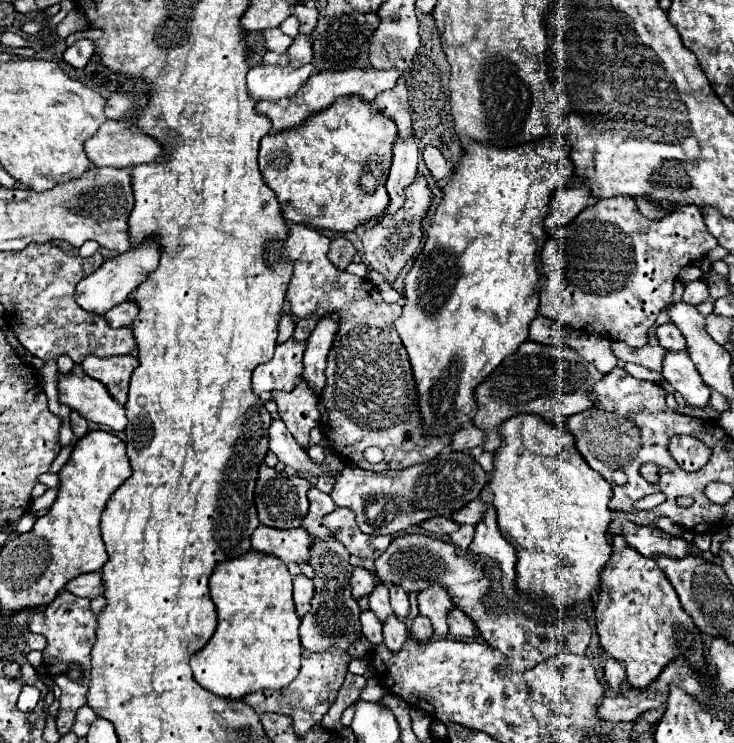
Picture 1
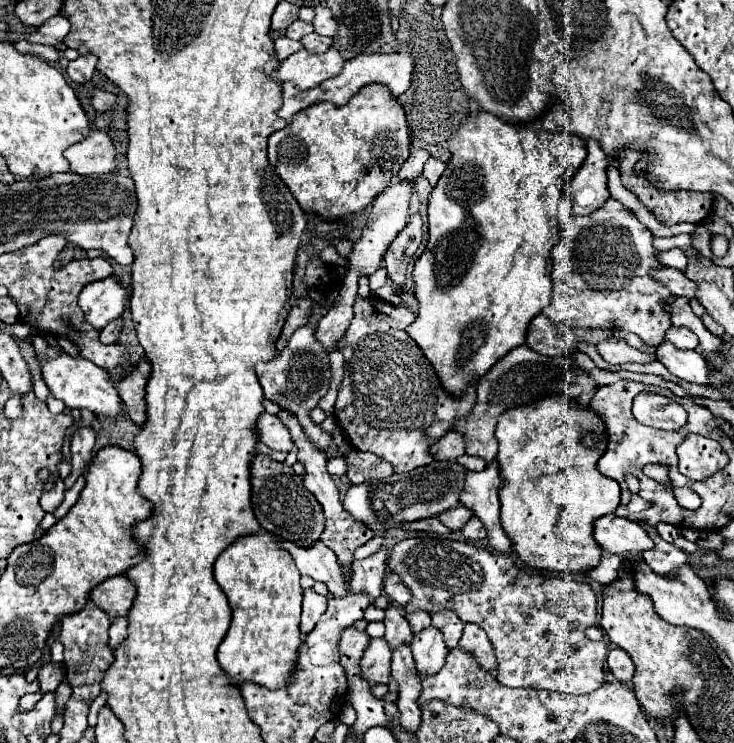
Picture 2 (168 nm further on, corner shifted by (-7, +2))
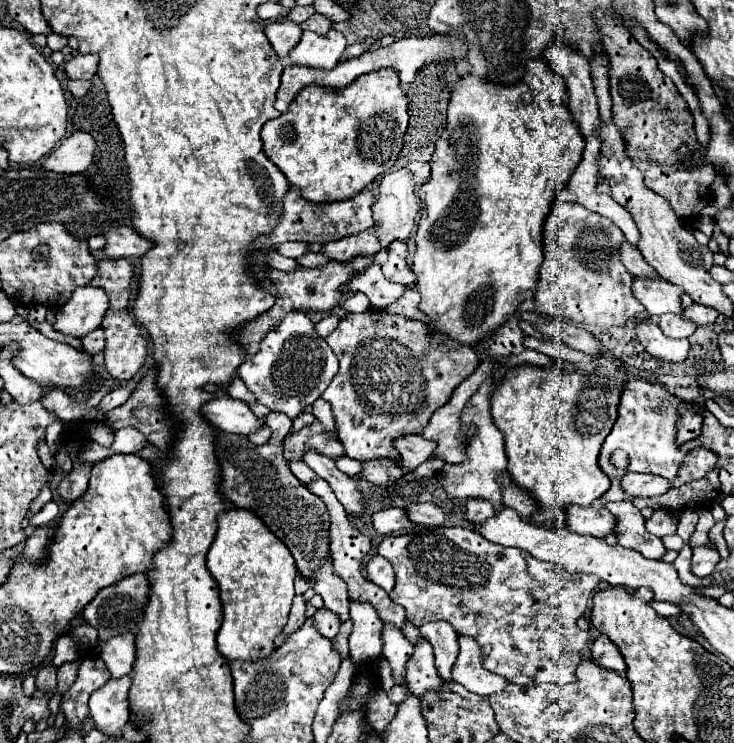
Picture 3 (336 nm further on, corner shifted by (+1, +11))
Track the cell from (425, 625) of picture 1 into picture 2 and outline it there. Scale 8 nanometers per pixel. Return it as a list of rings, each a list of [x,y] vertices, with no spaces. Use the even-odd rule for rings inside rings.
[[[434,626],[416,634],[410,648],[416,660],[416,670],[420,674],[436,674],[444,666],[448,650],[444,638],[440,636],[440,630],[436,630]]]

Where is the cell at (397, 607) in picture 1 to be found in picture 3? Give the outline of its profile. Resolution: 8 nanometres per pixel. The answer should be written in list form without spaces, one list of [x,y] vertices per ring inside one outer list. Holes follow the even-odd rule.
[[[380,555],[372,557],[366,565],[366,573],[368,573],[368,579],[372,583],[382,587],[384,591],[392,591],[392,587],[394,587],[394,569],[384,557],[380,557]]]

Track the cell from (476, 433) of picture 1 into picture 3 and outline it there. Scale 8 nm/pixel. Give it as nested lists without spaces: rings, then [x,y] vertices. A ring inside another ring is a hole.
[[[408,435],[408,437],[396,439],[396,449],[400,451],[400,457],[404,463],[402,469],[408,473],[432,457],[436,449],[436,441],[424,439],[422,435]]]

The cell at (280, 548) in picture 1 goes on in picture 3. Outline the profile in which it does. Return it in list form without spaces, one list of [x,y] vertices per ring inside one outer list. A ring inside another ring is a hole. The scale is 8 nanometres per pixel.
[[[328,557],[320,563],[320,567],[314,569],[312,577],[310,577],[314,591],[324,599],[324,607],[334,611],[342,621],[348,619],[348,589],[344,585],[344,581],[334,575],[332,571],[332,561],[328,561]]]

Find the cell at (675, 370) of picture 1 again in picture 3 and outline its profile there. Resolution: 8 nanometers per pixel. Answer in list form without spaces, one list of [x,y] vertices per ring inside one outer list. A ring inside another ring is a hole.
[[[644,319],[636,325],[636,335],[638,341],[646,347],[646,351],[660,361],[682,363],[688,357],[688,339],[668,339],[650,319]]]

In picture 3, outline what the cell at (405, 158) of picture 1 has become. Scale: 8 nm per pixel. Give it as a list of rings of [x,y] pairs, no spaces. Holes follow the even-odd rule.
[[[370,227],[370,229],[362,231],[362,233],[348,235],[348,237],[340,239],[340,241],[326,243],[322,247],[322,253],[326,253],[330,260],[350,263],[356,257],[374,257],[376,253],[380,253],[380,241],[378,241],[376,229]]]

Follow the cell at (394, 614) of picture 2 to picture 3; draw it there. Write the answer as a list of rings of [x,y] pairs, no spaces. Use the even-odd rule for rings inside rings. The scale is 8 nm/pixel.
[[[384,623],[382,643],[382,655],[388,659],[396,683],[404,683],[404,661],[408,661],[408,653],[412,653],[412,643],[394,623]]]

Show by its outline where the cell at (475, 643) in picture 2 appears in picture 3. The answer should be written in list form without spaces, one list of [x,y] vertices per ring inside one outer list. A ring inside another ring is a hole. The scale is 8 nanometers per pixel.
[[[458,635],[458,659],[452,667],[452,681],[464,685],[472,693],[492,695],[508,685],[508,681],[496,673],[490,673],[482,665],[482,649],[470,635]]]

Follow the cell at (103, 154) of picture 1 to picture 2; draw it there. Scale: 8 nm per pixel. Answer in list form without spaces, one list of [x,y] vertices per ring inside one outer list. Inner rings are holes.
[[[92,130],[88,138],[70,146],[64,152],[64,158],[70,164],[70,172],[82,176],[112,172],[116,168],[114,142],[102,130]]]

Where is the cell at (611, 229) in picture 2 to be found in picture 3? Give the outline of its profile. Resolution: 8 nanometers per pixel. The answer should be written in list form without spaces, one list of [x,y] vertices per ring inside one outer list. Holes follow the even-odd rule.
[[[558,203],[552,207],[544,225],[544,261],[534,297],[538,313],[558,319],[570,319],[576,325],[628,325],[630,321],[648,317],[644,305],[632,293],[632,275],[620,261],[624,233],[608,219],[576,203]]]

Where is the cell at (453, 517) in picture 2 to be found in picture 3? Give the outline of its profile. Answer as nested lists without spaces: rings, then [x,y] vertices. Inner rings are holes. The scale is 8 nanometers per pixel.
[[[410,503],[406,505],[406,513],[414,523],[426,527],[440,527],[448,519],[448,513],[436,503]]]

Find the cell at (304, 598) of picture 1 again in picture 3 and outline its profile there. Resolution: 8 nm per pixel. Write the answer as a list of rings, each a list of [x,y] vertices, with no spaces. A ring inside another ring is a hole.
[[[296,595],[294,597],[294,603],[292,603],[292,609],[290,609],[290,619],[284,627],[284,635],[292,635],[296,629],[300,629],[300,625],[306,621],[306,601],[304,601],[304,595]]]

